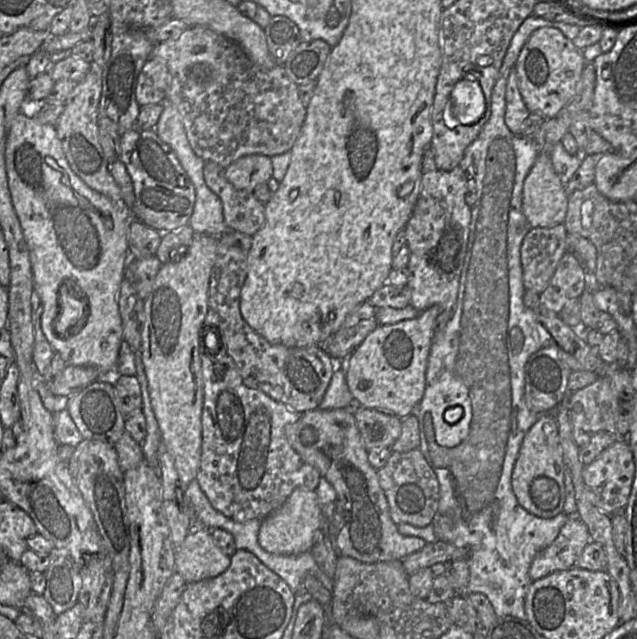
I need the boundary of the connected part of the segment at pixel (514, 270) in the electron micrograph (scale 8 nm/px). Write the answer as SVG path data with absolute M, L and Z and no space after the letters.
M529 16L515 32L504 56L492 93L491 116L479 136L465 150L461 166L476 181L477 200L471 206L471 222L466 257L461 272L454 313L445 328L434 333L426 369L426 389L413 415L418 417L419 449L437 475L440 486L438 514L453 520L450 543L471 551L468 562L470 578L465 596L482 593L491 602L497 617L513 616L527 620L525 597L533 582L529 569L533 559L558 536L569 516L560 513L553 518L540 518L526 511L512 489L512 473L523 439L544 413L531 411L525 401L525 366L529 357L543 348L536 329L537 310L523 303L526 288L523 282L520 248L531 229L522 210L522 191L526 177L537 157L533 138L511 132L505 122L506 86L521 50L531 34L541 27L559 29L573 40L580 27L563 22Z

